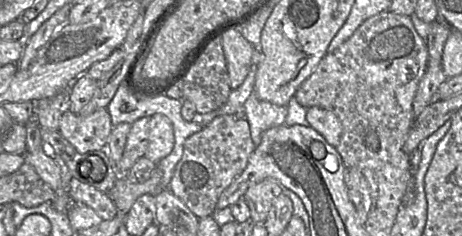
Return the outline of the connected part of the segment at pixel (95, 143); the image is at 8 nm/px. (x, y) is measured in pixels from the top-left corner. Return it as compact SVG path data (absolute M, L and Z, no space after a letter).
M106 109L87 116L66 110L60 117L58 130L79 153L88 153L102 151L114 127Z

